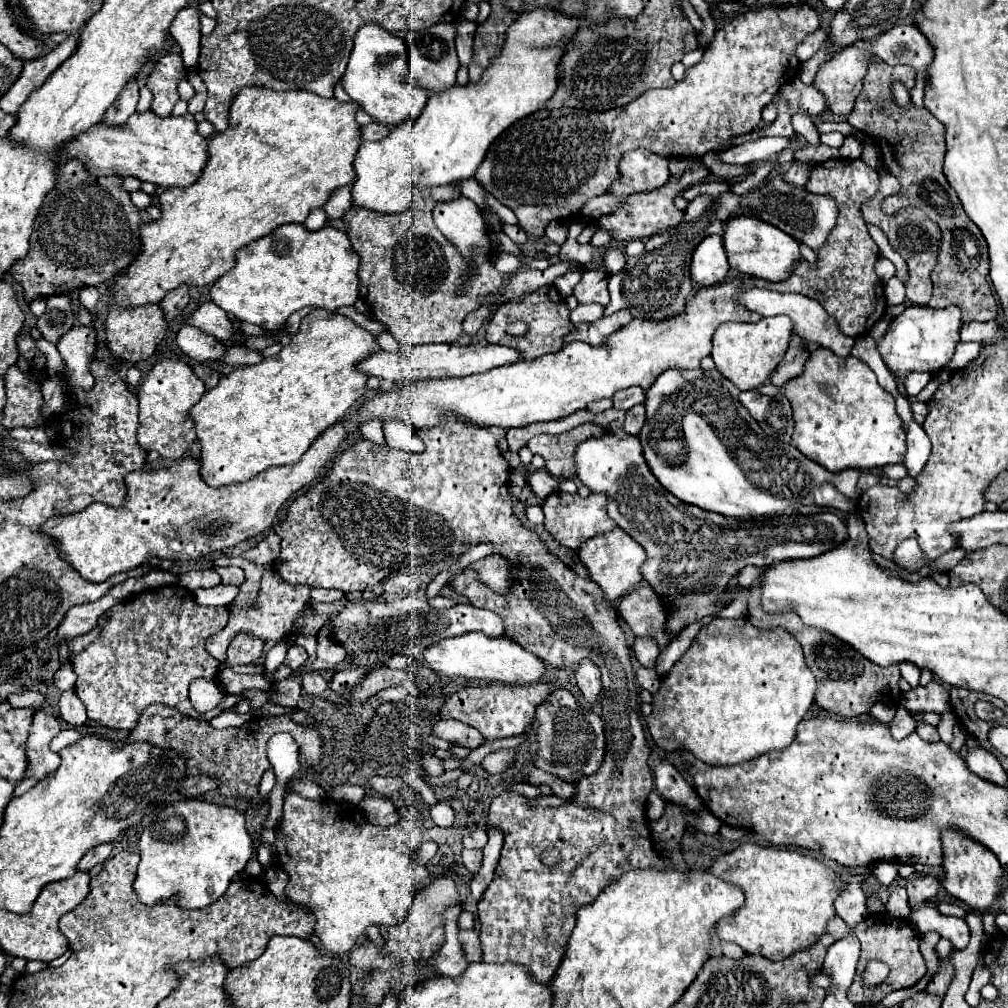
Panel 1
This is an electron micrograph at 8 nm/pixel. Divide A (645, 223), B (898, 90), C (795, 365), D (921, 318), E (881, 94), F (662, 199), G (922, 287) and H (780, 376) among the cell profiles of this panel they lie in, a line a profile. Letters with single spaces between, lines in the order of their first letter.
A F
B
C H
D
E
G

